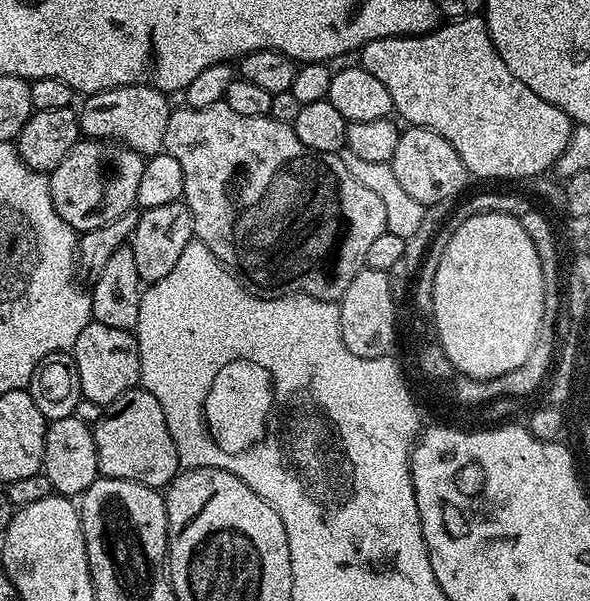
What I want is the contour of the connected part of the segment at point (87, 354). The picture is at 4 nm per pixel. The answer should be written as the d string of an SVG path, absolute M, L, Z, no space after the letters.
M89 322L85 329L81 329L81 333L77 333L73 354L80 396L89 401L106 405L140 382L139 341L132 332L125 329L113 329L110 325Z

